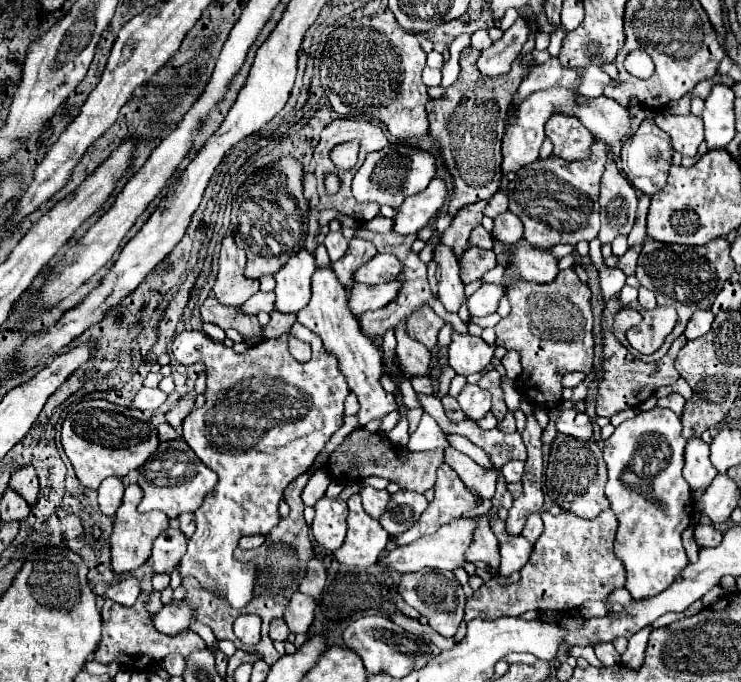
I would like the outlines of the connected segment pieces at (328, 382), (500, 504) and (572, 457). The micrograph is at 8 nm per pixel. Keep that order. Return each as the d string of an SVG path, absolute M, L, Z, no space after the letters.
M295 323L289 335L311 345L311 359L299 363L289 353L289 337L281 335L277 339L265 339L245 353L235 353L223 343L213 343L201 331L183 331L173 341L173 355L193 355L201 357L207 369L207 389L205 405L193 409L183 423L183 439L195 451L195 455L217 473L219 483L203 505L195 511L197 531L189 539L189 549L179 563L181 577L195 577L199 583L215 593L221 593L233 607L245 607L253 595L255 565L241 563L233 557L233 551L243 535L259 535L271 531L279 521L279 503L283 501L285 487L297 479L315 457L323 451L329 437L343 425L343 403L349 395L347 381L337 369L335 357L327 355L319 335Z
M499 473L497 491L495 491L493 499L491 499L491 509L485 513L485 517L491 521L491 519L493 519L493 515L497 515L497 513L499 513L499 509L509 509L511 505L513 505L513 497L511 497L511 493L509 493L509 491L507 491L507 487L505 487L505 479L503 479L503 475Z
M557 435L553 439L545 485L555 505L583 519L595 519L599 517L599 511L609 509L609 501L603 491L605 483L607 483L607 467L605 467L605 459L597 443L581 441L571 435Z

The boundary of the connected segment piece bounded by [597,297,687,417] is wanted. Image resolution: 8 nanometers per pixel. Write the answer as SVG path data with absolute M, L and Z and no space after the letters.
M611 297L603 311L603 353L605 355L603 355L603 377L601 377L599 395L597 395L597 415L599 417L613 417L615 413L621 413L629 407L639 407L645 399L649 399L655 393L657 387L671 385L681 377L673 363L675 363L679 349L687 343L685 335L681 335L673 341L671 349L667 351L667 355L663 359L659 359L657 363L643 363L641 359L633 357L613 335L613 321L621 309L623 309L623 305L619 305L615 301L615 297Z

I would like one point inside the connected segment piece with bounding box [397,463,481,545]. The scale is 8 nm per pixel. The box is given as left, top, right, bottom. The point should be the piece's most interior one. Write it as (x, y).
(452, 500)

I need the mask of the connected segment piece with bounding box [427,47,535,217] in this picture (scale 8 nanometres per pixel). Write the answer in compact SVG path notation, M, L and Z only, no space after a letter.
M465 47L459 59L461 63L459 79L439 99L427 103L431 135L439 139L443 161L455 181L455 189L449 199L451 217L455 217L459 209L475 201L489 199L491 195L497 193L501 185L499 163L501 163L501 137L505 129L505 117L521 81L535 65L535 63L523 65L521 63L523 57L519 57L513 61L509 73L499 77L485 77L479 73L475 65L479 55L481 51L477 51L475 47Z

